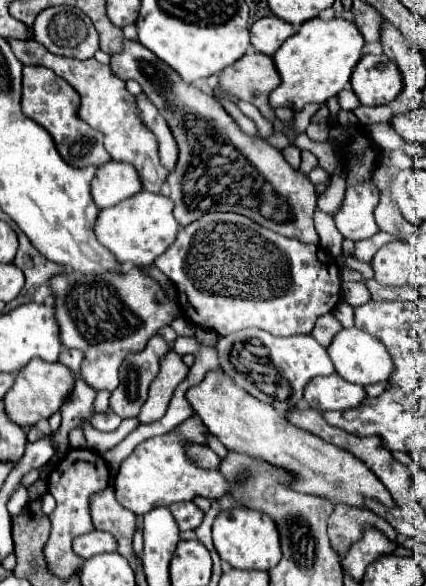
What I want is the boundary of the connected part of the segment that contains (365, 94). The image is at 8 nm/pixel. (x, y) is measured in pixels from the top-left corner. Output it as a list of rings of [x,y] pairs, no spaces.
[[[365,54],[351,76],[353,92],[363,106],[389,104],[401,92],[401,72],[385,54]]]

